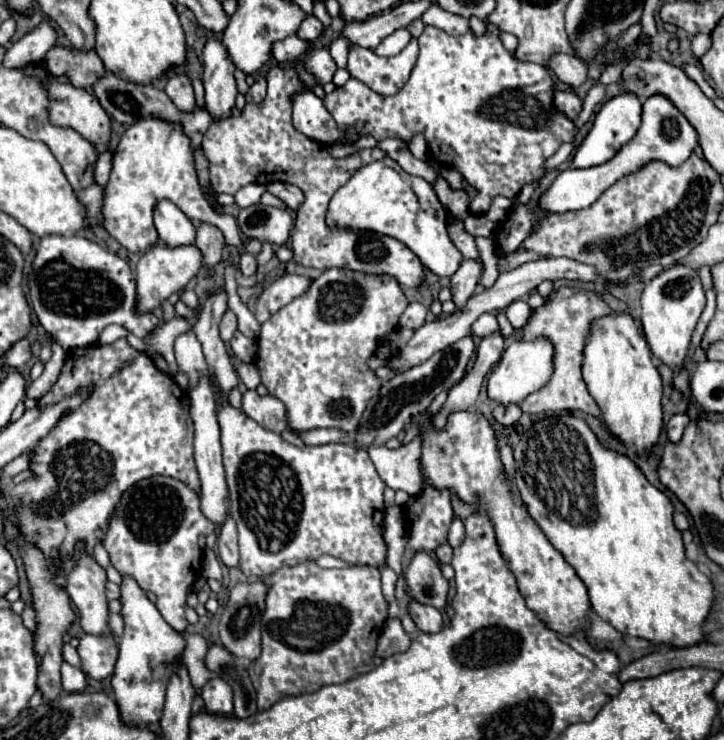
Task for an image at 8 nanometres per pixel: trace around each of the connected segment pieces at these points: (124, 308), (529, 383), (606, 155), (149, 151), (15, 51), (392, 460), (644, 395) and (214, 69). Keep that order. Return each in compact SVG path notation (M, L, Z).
M43 236L41 238L35 252L33 270L29 272L29 300L41 326L63 350L93 346L101 330L109 324L119 324L139 338L147 338L147 334L159 324L153 314L137 312L135 278L127 262L83 236Z
M539 336L535 340L517 340L509 348L505 348L501 360L495 364L491 376L489 376L489 398L495 402L511 404L521 402L531 392L537 392L543 388L553 374L553 344L549 338Z
M619 94L619 96L611 98L597 112L593 128L589 130L589 134L577 148L577 152L573 156L573 168L591 168L591 166L605 164L621 150L623 144L627 144L637 134L639 124L641 124L641 104L635 98L635 94Z
M155 116L141 118L133 126L125 130L119 140L119 146L113 154L113 170L109 182L105 186L105 196L101 204L101 216L105 230L119 240L129 252L139 252L151 248L159 238L153 226L153 208L159 198L167 198L175 202L185 214L193 220L211 222L223 230L227 244L241 246L239 228L233 216L215 214L211 204L201 192L197 172L195 172L195 156L191 150L191 140L183 132L179 122L167 122Z
M41 22L33 32L25 34L17 42L13 42L3 58L5 68L25 68L29 64L41 62L47 50L57 42L55 30L47 24Z
M419 442L399 446L397 450L369 448L369 456L383 478L393 490L403 490L409 496L417 496L423 488L423 476L419 474Z
M613 312L603 318L595 318L591 322L591 330L587 334L585 350L583 350L583 380L587 382L589 394L595 398L603 412L603 422L609 428L611 434L615 434L619 440L625 444L635 444L641 454L647 454L651 446L659 440L663 418L661 418L661 396L663 396L663 386L661 386L661 376L657 368L651 362L651 350L649 344L639 330L635 318L629 312Z
M211 36L203 48L203 86L205 106L215 118L227 118L235 106L235 64L229 60L227 48L217 36Z

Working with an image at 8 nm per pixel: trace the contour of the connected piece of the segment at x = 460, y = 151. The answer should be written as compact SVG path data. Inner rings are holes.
M487 24L487 32L481 34L481 36L475 36L471 30L467 30L467 32L461 34L461 36L449 36L449 34L445 34L443 30L437 30L437 28L433 28L433 26L425 26L425 30L423 30L423 34L421 34L421 54L419 54L419 60L417 60L417 64L415 64L415 68L413 68L413 72L411 72L411 78L407 80L407 84L405 84L397 94L393 94L393 96L373 94L373 90L371 90L369 86L365 86L361 80L351 78L345 86L341 86L341 88L337 88L335 92L327 94L323 102L325 102L327 110L331 112L331 116L335 118L335 122L339 124L339 128L345 130L347 126L355 126L355 128L359 130L359 134L371 134L375 140L383 140L385 136L411 140L413 134L421 132L421 134L427 138L431 158L433 158L439 166L453 166L453 164L457 164L457 168L461 170L463 178L477 190L477 196L475 196L473 202L471 202L471 212L473 212L473 214L485 214L485 212L489 210L489 204L491 204L491 200L493 200L495 196L505 196L505 198L511 198L511 200L513 200L525 184L531 184L531 182L541 180L541 178L545 176L545 172L547 172L547 170L543 168L545 160L551 158L551 156L559 150L559 146L561 146L563 142L571 142L571 140L575 138L575 134L577 134L575 122L569 120L563 112L559 112L559 110L555 108L555 104L553 104L553 80L551 80L547 68L541 66L541 64L533 64L533 62L521 62L521 60L517 60L515 56L511 56L511 54L503 48L503 42L501 42L501 38L499 38L499 28L497 28L495 24Z

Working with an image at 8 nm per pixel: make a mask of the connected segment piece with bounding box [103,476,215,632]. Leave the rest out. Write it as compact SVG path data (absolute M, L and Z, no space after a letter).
M151 476L123 492L105 532L103 546L109 552L111 564L121 574L131 574L143 590L153 592L165 622L177 632L183 632L187 626L183 616L185 600L201 566L197 540L213 530L215 524L203 516L199 496L187 484L169 476Z

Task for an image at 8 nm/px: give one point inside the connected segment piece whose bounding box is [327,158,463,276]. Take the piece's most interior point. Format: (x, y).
(377, 197)

